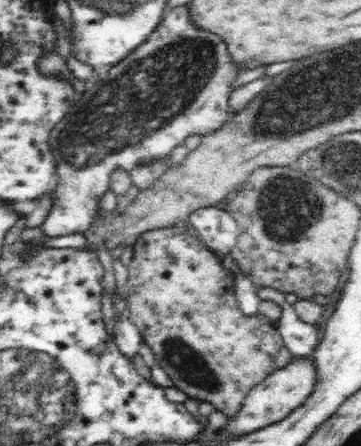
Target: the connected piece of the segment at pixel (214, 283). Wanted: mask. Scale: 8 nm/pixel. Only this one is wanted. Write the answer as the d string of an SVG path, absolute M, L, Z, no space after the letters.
M185 223L168 228L145 231L135 241L133 258L127 265L128 311L143 341L150 347L155 360L176 387L189 397L206 401L233 419L255 385L262 383L273 371L285 366L293 356L278 331L277 321L256 312L244 314L237 302L235 276L222 265L216 251L194 237Z

